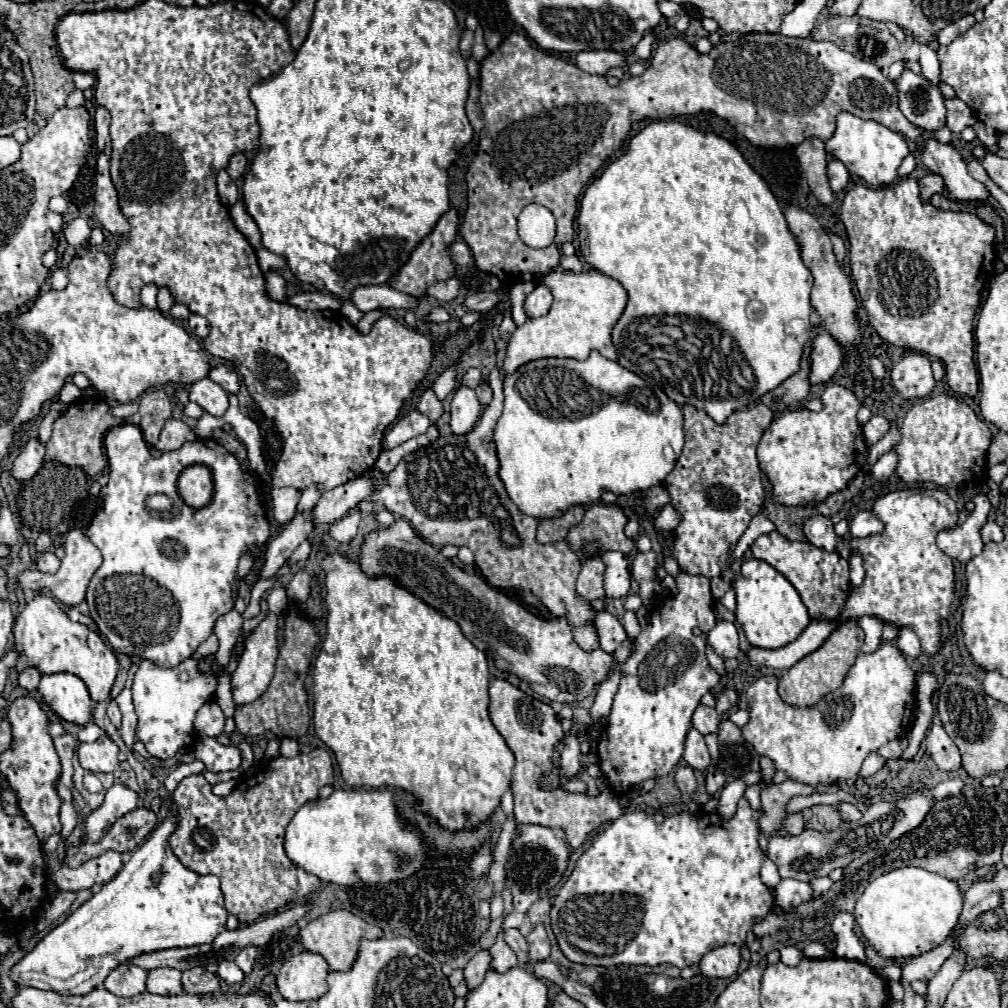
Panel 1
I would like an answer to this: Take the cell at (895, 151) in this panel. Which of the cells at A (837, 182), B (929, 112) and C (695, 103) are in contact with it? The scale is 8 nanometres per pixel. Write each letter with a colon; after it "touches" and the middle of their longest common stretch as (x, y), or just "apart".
A: touches (842, 163)
B: apart
C: touches (863, 119)

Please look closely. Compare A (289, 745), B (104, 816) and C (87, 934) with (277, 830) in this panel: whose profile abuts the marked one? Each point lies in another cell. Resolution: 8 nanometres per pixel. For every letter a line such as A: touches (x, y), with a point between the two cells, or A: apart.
A: touches (289, 757)
B: apart
C: touches (191, 869)

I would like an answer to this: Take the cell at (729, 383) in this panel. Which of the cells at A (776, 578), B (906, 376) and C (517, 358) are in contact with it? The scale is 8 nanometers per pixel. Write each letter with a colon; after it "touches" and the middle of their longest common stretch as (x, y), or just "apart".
A: apart
B: apart
C: touches (624, 308)

